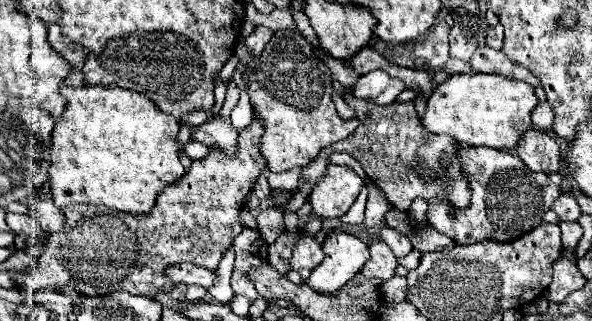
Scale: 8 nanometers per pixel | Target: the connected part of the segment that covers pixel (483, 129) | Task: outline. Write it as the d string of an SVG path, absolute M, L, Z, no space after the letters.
M452 75L440 83L428 97L428 109L422 125L430 133L446 133L454 137L462 147L492 147L512 151L518 145L522 133L530 131L530 115L538 105L534 87L502 75Z

